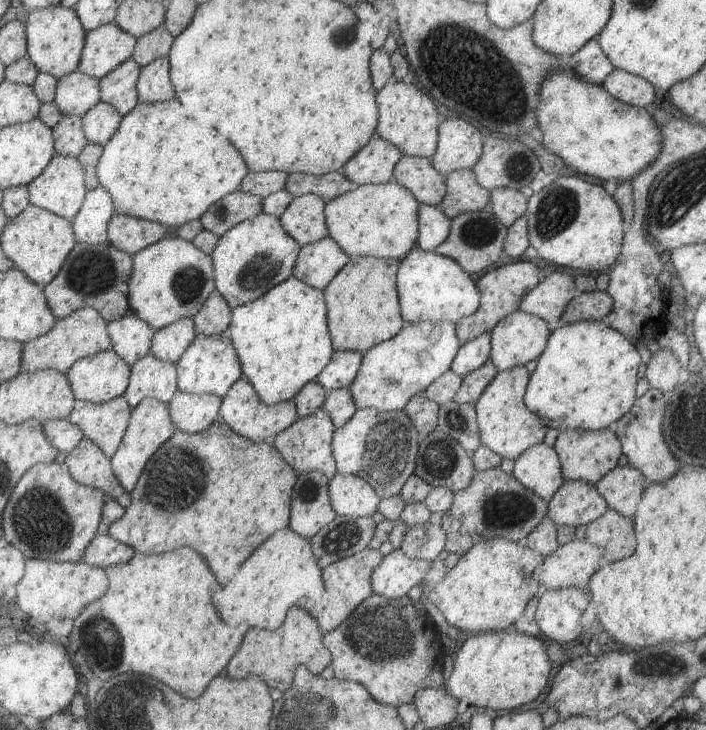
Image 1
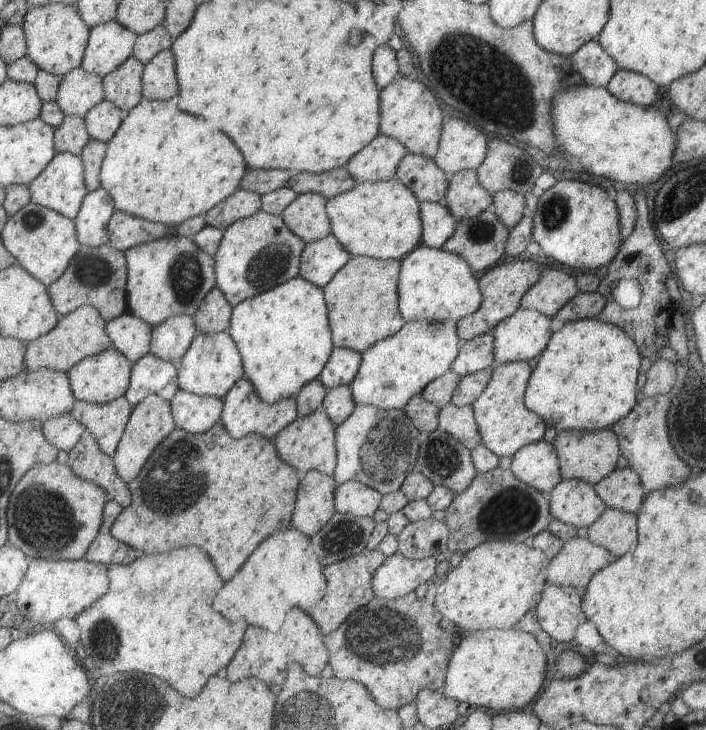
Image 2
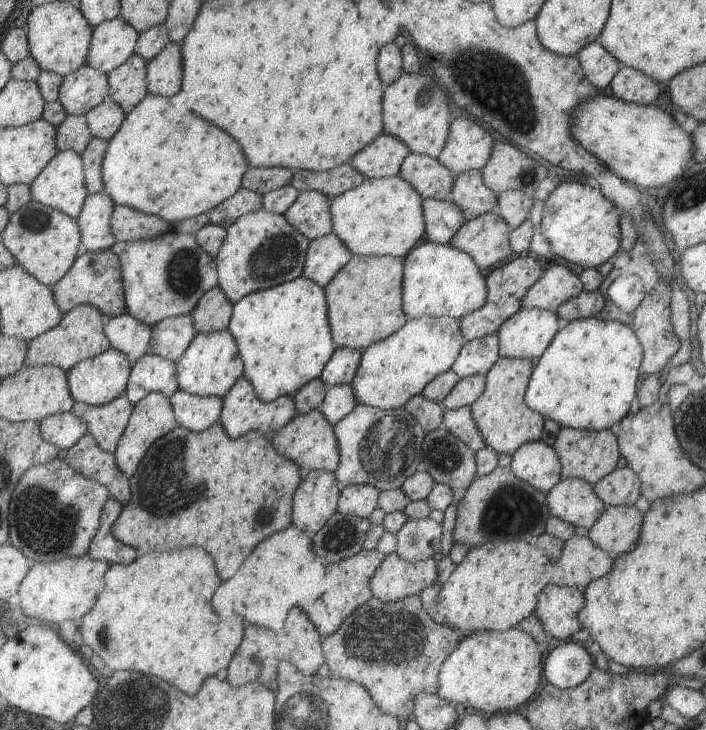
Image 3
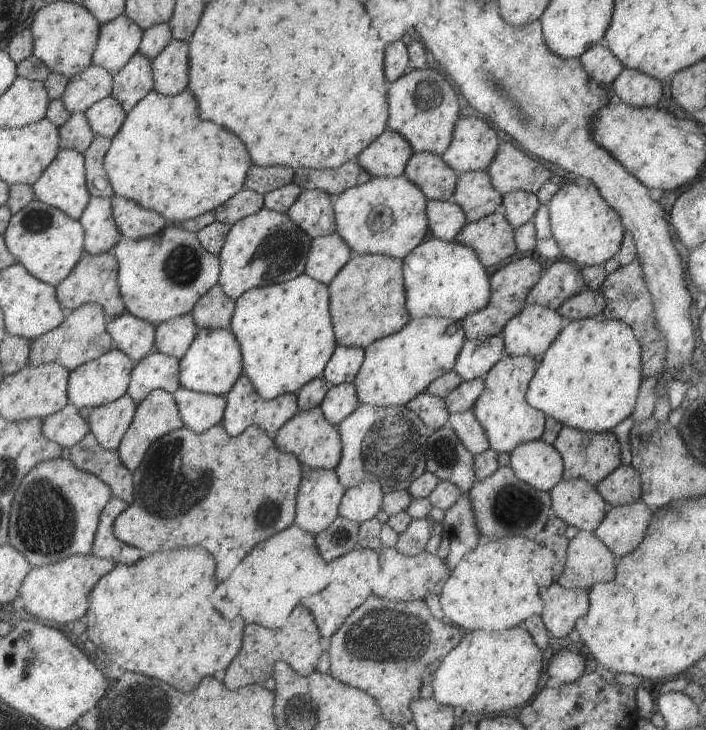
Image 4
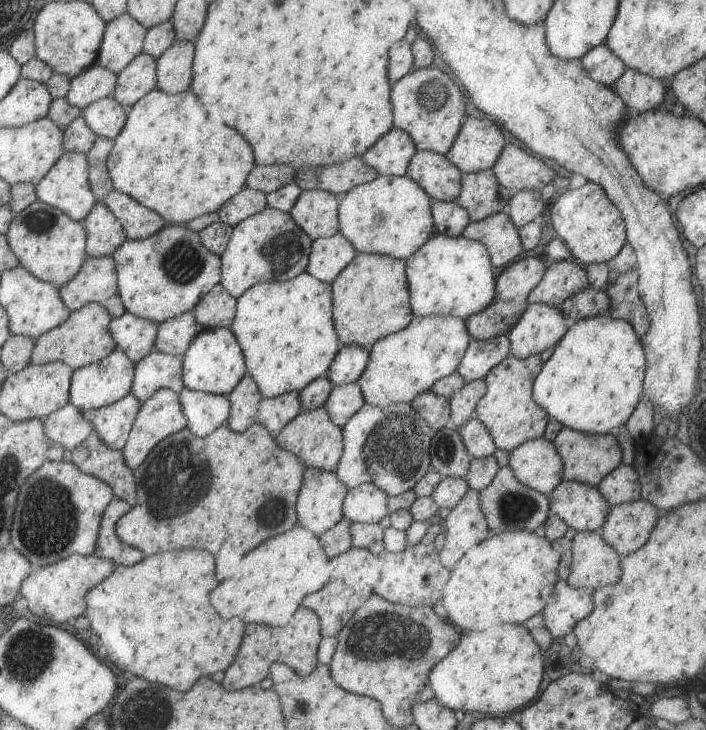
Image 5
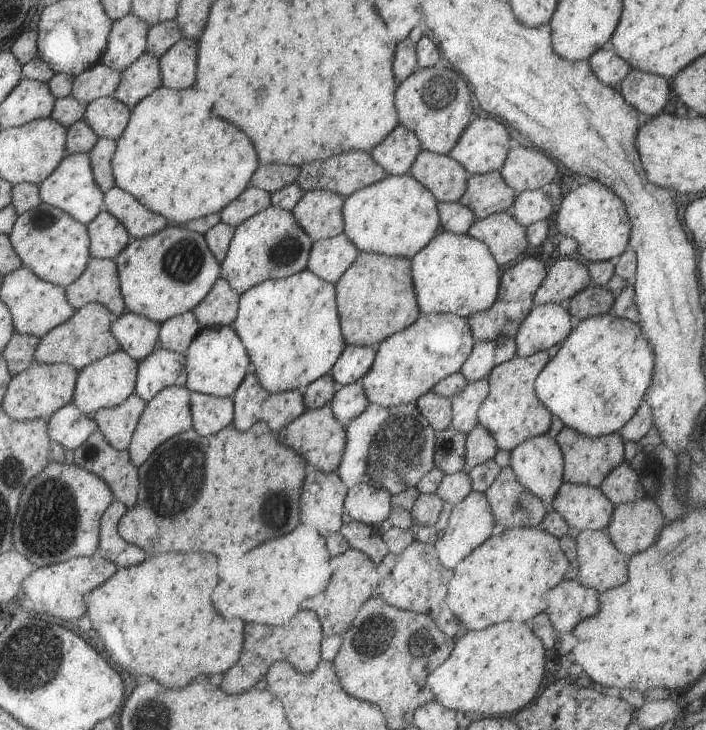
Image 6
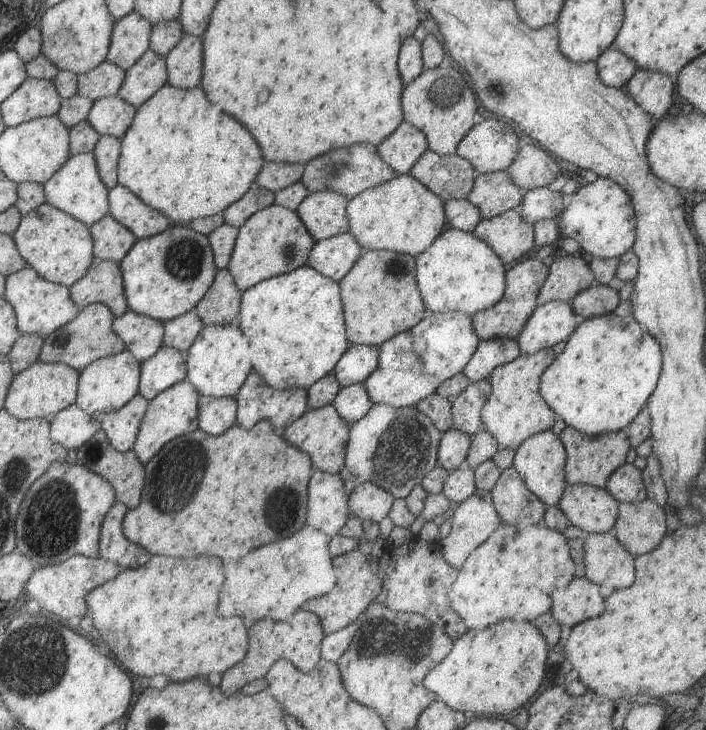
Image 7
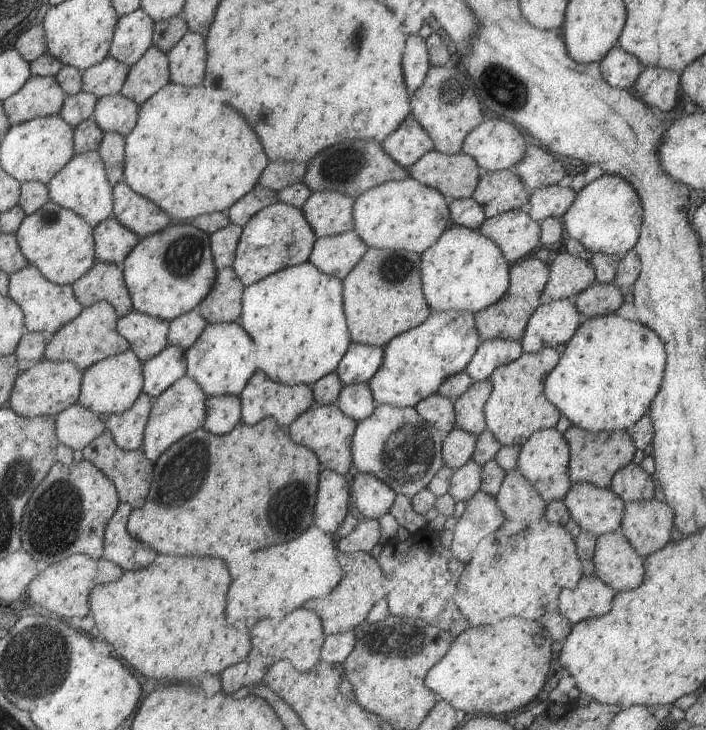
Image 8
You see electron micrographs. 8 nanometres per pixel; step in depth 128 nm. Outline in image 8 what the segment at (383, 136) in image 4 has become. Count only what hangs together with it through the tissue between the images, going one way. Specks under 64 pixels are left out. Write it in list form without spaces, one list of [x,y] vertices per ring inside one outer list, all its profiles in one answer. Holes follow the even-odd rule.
[[[409,113],[403,122],[381,143],[385,154],[408,169],[422,154],[433,149],[429,135]]]

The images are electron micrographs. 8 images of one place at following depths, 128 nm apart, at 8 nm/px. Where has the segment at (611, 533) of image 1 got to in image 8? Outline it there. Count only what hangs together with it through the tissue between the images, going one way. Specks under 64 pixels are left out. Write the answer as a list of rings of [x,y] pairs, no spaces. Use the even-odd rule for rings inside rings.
[[[627,501],[622,510],[620,531],[642,558],[669,542],[673,514],[664,501]]]

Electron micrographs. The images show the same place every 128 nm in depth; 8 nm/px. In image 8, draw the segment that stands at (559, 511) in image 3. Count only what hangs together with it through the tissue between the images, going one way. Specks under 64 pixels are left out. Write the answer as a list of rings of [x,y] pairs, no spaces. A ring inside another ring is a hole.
[[[572,483],[561,501],[583,532],[597,537],[620,528],[625,503],[609,487]]]

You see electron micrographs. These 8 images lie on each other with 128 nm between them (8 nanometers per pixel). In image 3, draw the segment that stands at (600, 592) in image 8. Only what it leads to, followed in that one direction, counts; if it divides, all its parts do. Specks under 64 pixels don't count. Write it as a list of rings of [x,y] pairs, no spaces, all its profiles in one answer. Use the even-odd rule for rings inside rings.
[[[549,582],[538,594],[537,604],[533,614],[542,624],[545,634],[549,638],[553,638],[555,643],[562,643],[571,640],[571,635],[582,628],[577,618],[577,613],[583,606],[584,596],[582,589],[578,587],[560,587]]]

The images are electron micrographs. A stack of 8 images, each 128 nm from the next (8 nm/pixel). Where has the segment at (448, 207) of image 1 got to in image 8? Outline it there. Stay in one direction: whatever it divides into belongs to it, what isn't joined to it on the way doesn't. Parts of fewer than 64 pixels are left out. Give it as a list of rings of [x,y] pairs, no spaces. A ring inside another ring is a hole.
[[[510,169],[486,171],[481,174],[470,197],[482,206],[485,218],[489,218],[505,211],[525,208],[528,195],[523,185]]]

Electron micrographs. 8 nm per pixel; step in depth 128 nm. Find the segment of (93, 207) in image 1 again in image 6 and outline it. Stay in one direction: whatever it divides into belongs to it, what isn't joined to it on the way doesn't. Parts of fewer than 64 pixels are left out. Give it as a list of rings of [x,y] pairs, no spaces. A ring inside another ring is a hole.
[[[105,209],[86,227],[90,240],[90,258],[114,259],[132,241],[121,222]]]

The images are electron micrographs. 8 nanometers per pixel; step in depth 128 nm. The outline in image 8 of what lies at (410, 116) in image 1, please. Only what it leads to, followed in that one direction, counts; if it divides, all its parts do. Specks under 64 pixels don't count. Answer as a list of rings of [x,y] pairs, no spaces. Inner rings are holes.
[[[430,65],[425,78],[409,97],[410,113],[418,125],[429,135],[433,149],[441,154],[454,155],[460,152],[465,135],[484,121],[480,100],[466,71],[445,66]]]

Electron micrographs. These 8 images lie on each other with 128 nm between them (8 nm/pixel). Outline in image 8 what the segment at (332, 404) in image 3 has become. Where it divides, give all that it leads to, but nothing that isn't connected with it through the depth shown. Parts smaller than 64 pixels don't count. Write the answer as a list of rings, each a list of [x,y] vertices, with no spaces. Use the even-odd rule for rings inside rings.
[[[359,383],[356,385],[342,385],[336,405],[346,417],[359,422],[373,412],[376,403],[367,383]]]

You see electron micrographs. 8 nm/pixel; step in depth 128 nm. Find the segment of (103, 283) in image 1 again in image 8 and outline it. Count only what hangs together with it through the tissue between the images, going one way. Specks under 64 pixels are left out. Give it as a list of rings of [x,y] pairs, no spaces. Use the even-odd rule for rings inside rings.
[[[96,260],[93,266],[71,285],[82,308],[97,301],[107,301],[118,317],[132,311],[132,302],[124,283],[121,266],[115,263]]]

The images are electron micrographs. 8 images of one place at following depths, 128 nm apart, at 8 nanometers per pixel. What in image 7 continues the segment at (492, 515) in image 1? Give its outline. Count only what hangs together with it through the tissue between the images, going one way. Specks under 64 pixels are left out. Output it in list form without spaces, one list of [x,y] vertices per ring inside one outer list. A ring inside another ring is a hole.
[[[512,466],[502,469],[490,495],[503,524],[521,527],[537,525],[541,523],[547,507],[525,486],[524,480]]]

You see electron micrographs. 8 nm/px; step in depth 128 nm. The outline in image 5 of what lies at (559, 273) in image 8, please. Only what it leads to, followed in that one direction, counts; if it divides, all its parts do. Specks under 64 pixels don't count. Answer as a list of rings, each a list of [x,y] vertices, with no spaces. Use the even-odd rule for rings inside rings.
[[[555,261],[529,291],[529,303],[543,303],[559,307],[568,296],[589,286],[585,269],[573,261]]]

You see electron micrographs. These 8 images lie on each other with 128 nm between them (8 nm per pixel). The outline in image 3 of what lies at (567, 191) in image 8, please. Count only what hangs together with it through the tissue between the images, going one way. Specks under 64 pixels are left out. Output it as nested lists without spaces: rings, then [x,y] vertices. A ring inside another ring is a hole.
[[[504,190],[496,195],[499,216],[509,225],[510,229],[519,226],[529,216],[529,208],[534,200],[529,200],[524,192]]]

